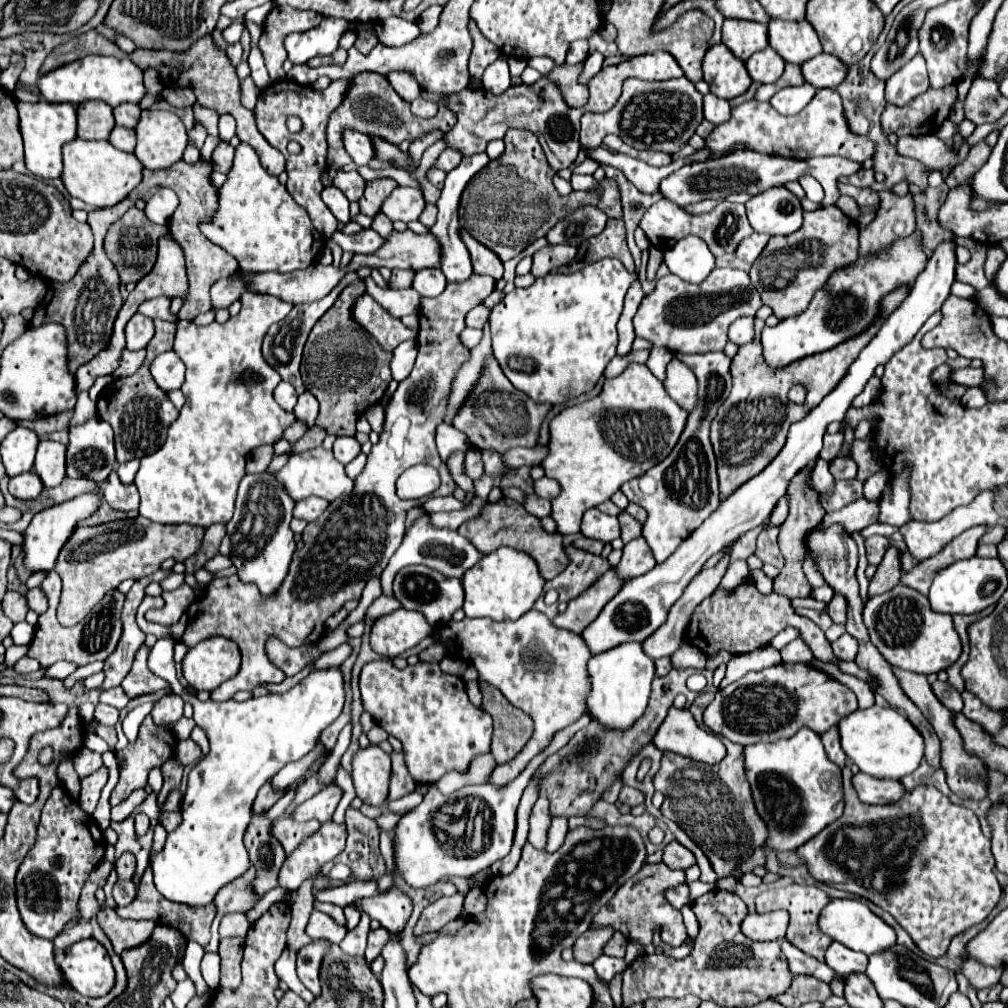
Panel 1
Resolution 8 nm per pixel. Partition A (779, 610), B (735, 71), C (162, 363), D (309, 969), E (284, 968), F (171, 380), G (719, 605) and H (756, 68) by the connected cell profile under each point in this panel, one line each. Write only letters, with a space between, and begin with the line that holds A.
A G
B
C F
D
E
H

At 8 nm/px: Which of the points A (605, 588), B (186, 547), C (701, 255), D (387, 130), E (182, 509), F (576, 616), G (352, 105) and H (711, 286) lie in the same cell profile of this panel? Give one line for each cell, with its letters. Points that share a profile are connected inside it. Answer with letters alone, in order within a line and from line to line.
A F
B
C
D G
E
H

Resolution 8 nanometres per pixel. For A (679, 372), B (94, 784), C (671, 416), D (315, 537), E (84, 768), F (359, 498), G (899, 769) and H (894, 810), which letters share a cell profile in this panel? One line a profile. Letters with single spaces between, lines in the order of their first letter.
A
B
C
D F
E
G
H

